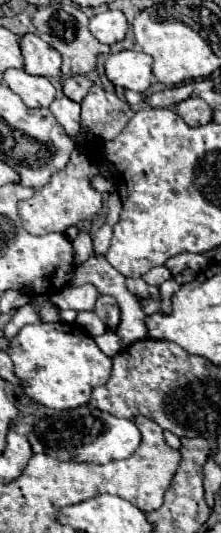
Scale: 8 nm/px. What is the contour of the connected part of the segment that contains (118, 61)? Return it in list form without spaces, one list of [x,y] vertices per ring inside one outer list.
[[[121,50],[105,62],[105,76],[113,86],[145,94],[151,86],[153,58],[141,50]]]

